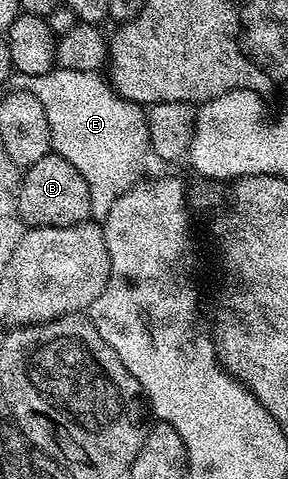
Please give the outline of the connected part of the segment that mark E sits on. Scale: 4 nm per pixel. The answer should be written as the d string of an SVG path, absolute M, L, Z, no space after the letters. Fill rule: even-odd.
M58 67L43 75L25 76L24 87L30 91L32 97L36 97L36 101L40 101L44 117L48 117L53 154L68 161L68 165L72 165L72 169L76 169L76 173L84 177L90 194L91 216L98 221L105 220L108 209L112 209L112 205L116 205L123 193L143 178L146 155L148 159L151 154L143 104L121 99L97 71L72 71Z

